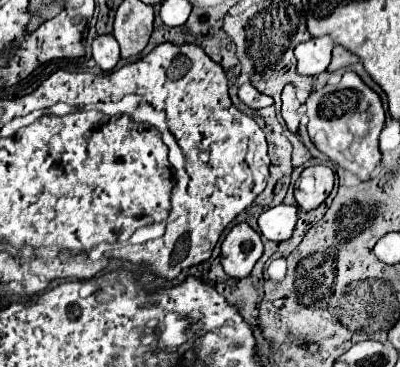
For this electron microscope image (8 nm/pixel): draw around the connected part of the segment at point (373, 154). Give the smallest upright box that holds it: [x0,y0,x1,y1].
[306,72,384,180]

